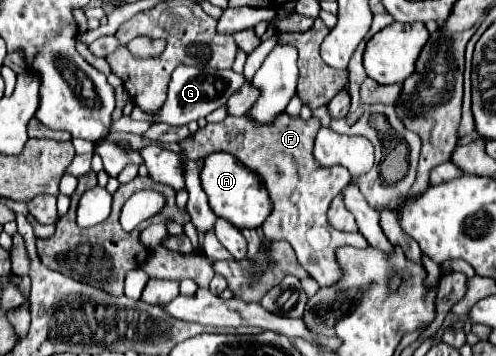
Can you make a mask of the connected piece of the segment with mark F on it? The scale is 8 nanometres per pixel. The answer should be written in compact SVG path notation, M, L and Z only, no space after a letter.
M281 113L281 117L277 117L277 121L273 121L273 125L257 125L257 121L249 121L249 115L241 115L241 117L227 117L221 123L207 123L203 129L197 129L197 133L191 133L185 141L179 141L179 145L181 145L183 157L187 157L191 161L199 161L203 157L209 157L211 153L223 151L223 153L231 153L243 165L247 165L251 171L259 173L259 177L265 183L269 197L273 201L273 213L261 225L265 237L269 241L285 239L287 243L291 243L301 267L321 287L325 287L325 285L333 285L341 277L341 269L335 261L335 249L341 245L367 247L369 243L365 241L365 237L361 237L361 233L341 233L327 223L327 217L325 217L327 207L333 201L333 197L337 196L337 193L347 185L349 171L341 166L323 168L317 165L317 161L313 157L313 141L315 141L319 129L321 129L321 121L317 117L309 117L305 121L301 115L291 117L289 113Z

